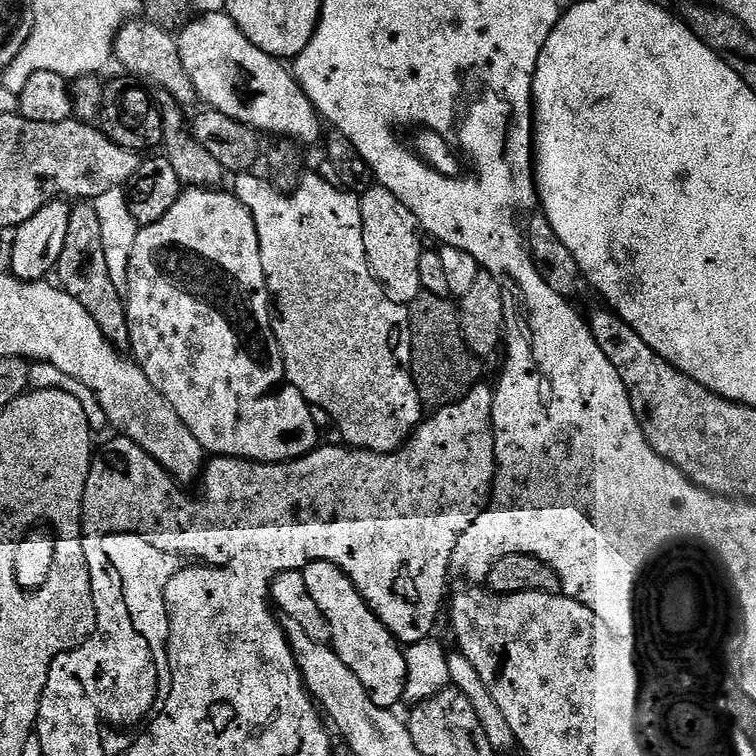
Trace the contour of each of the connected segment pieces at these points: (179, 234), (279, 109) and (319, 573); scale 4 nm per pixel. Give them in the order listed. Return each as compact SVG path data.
M188 188L181 191L174 206L170 206L170 210L161 220L143 225L137 231L134 238L134 250L130 250L126 289L128 329L132 339L130 351L133 352L131 355L135 362L145 372L146 378L154 384L158 393L170 402L170 406L193 432L194 438L204 448L205 453L213 457L239 456L241 460L255 460L261 464L282 464L290 460L298 460L317 447L316 420L312 417L313 409L304 401L300 391L293 384L285 382L284 359L272 329L274 316L270 311L268 283L262 270L262 254L254 218L235 194L231 191L224 191L215 188Z
M227 11L210 12L193 19L179 33L178 43L180 64L186 66L186 74L190 74L190 82L194 86L197 97L201 101L205 100L208 103L205 105L211 111L226 114L226 118L234 118L248 128L256 129L257 133L269 132L270 135L276 136L272 138L287 138L301 145L312 144L319 138L321 117L310 102L310 98L306 98L295 75L289 69L287 72L284 69L287 67L275 56L258 50L254 42L245 38L235 22L228 17Z
M315 560L302 571L306 590L310 590L314 602L322 609L322 614L326 614L326 622L330 622L331 647L336 649L338 658L354 670L354 678L362 682L374 706L395 709L395 704L399 705L404 699L406 686L406 658L401 641L373 614L354 582L337 564Z

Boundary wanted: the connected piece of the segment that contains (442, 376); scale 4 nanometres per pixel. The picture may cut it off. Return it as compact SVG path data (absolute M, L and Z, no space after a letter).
M422 294L407 305L412 335L412 381L418 390L421 405L439 410L457 404L470 389L481 383L481 357L468 349L460 329L457 305L442 296Z

